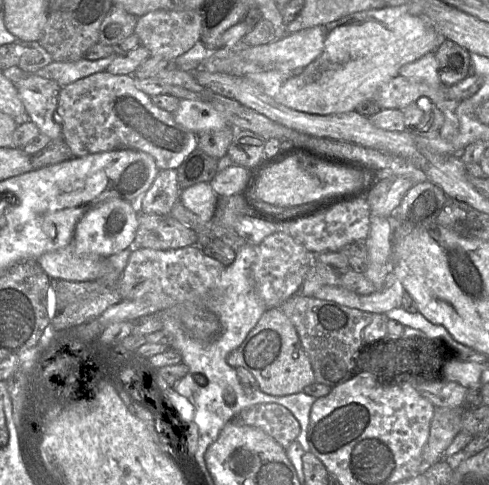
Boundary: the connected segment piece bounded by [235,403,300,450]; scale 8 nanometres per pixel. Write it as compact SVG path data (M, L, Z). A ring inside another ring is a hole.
M276 403L257 404L246 408L235 419L263 430L285 450L300 433L300 424L295 416L287 408Z

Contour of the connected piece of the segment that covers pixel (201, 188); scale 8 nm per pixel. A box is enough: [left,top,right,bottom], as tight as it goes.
[179,183,219,221]

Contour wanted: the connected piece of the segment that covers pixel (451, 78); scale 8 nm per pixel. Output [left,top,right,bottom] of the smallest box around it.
[434,39,470,86]

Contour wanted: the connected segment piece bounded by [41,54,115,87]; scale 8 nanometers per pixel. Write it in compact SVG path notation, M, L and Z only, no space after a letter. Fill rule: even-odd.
M115 54L98 60L82 58L74 62L53 61L41 70L44 72L43 77L51 78L55 80L60 87L63 87L94 73L106 71L114 58Z

